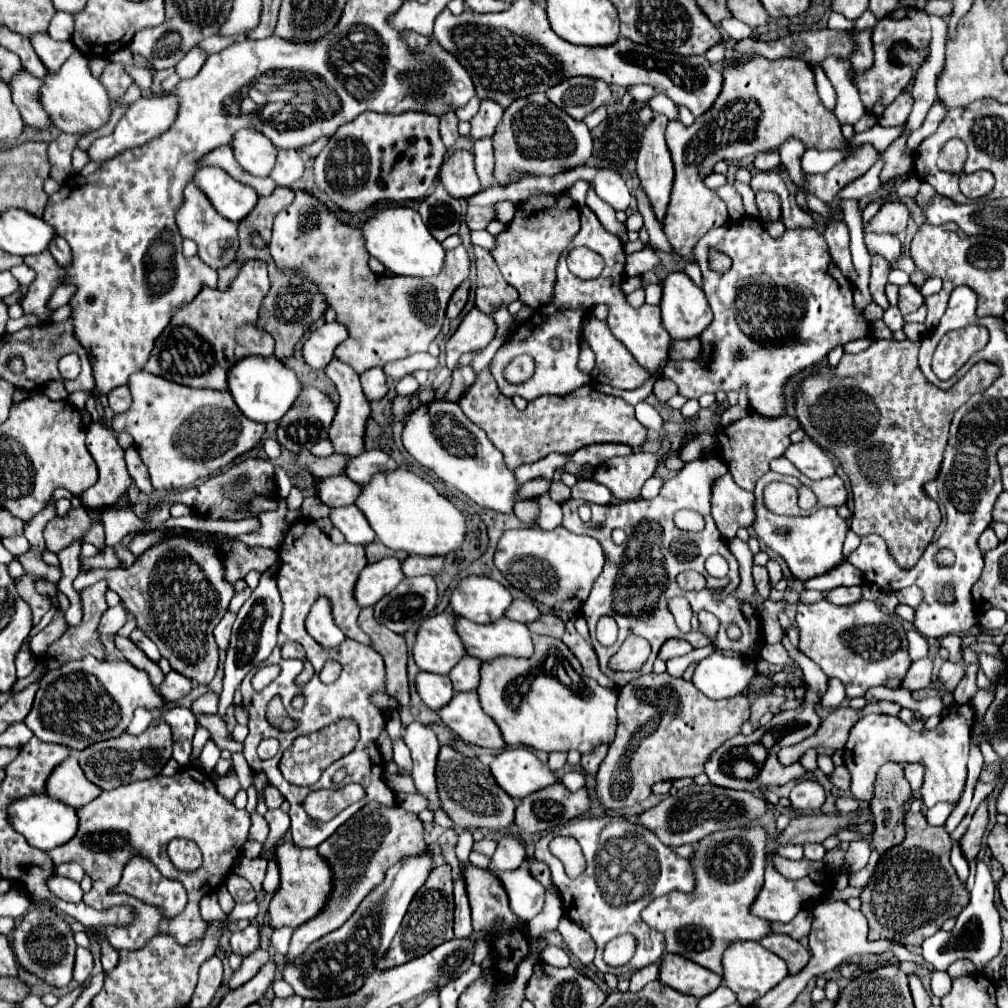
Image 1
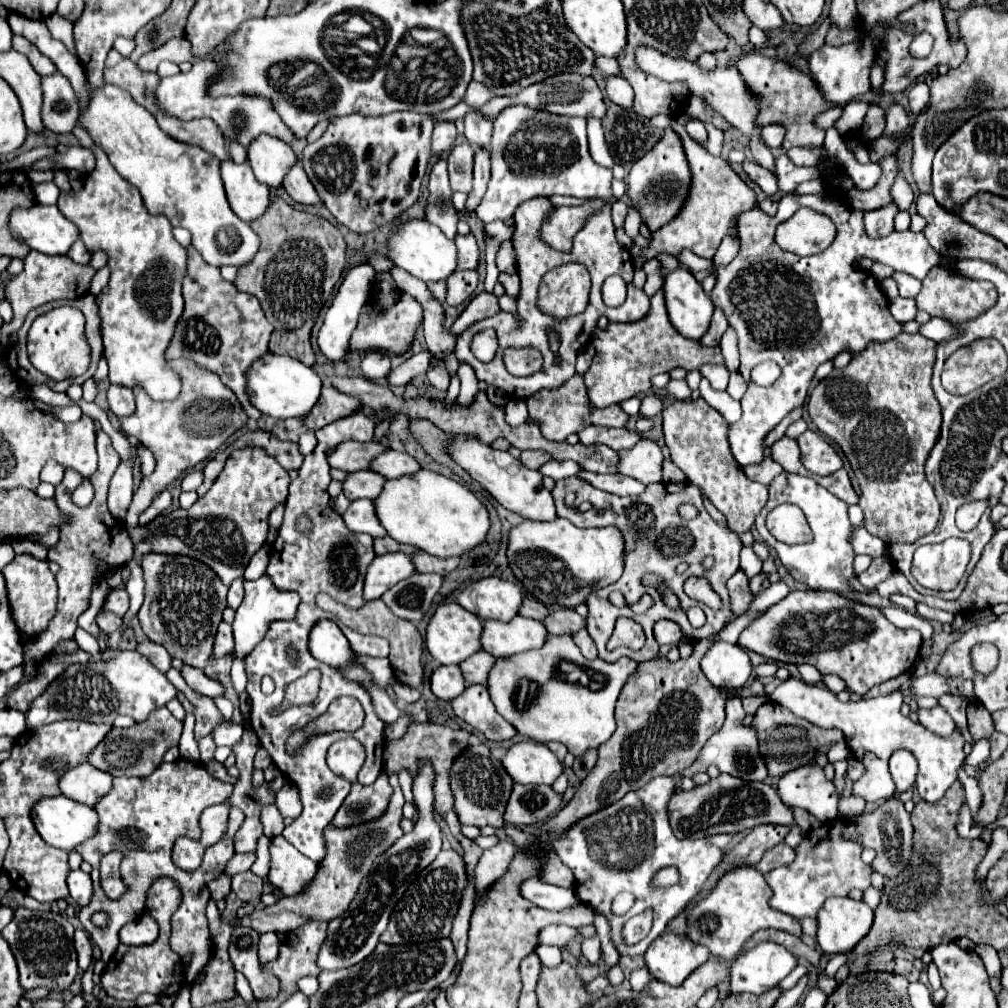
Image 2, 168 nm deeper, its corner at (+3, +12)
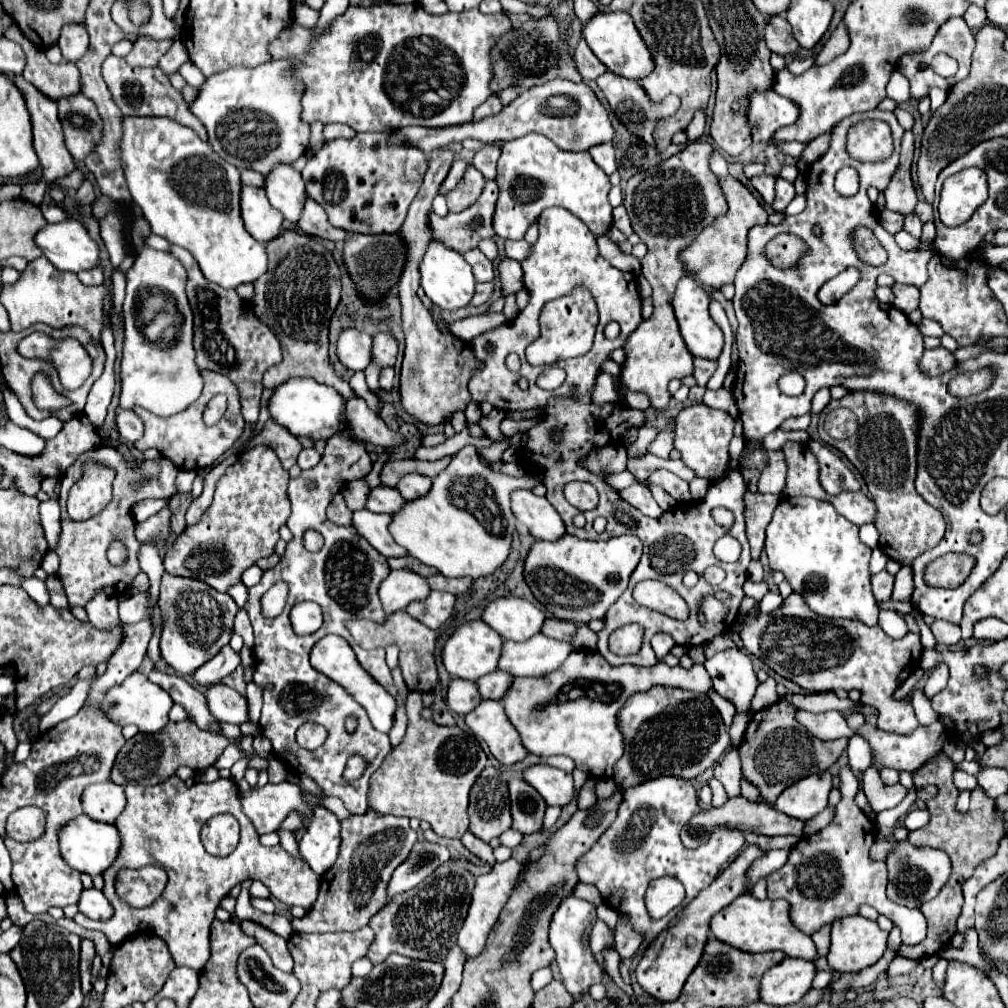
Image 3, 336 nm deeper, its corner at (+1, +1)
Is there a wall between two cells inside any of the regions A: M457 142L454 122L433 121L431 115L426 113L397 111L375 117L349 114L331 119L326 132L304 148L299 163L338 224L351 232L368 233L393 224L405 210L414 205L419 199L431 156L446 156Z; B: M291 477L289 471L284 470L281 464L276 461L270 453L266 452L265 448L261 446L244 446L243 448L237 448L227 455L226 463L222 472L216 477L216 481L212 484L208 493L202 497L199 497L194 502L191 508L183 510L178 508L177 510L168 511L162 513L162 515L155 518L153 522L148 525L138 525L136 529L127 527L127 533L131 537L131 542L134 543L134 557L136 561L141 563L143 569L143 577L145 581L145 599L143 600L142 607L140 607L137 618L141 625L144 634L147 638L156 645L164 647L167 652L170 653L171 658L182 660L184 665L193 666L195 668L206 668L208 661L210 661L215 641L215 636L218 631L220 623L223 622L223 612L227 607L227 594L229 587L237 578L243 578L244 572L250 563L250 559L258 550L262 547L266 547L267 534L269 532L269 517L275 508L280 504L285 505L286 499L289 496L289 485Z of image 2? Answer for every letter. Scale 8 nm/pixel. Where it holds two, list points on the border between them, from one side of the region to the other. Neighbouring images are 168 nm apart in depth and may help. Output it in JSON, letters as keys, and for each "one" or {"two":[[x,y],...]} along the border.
{"A":{"two":[[435,121],[430,136],[431,155]]},"B":{"two":[[140,561],[144,555],[150,552],[192,557],[205,563],[228,587]]}}

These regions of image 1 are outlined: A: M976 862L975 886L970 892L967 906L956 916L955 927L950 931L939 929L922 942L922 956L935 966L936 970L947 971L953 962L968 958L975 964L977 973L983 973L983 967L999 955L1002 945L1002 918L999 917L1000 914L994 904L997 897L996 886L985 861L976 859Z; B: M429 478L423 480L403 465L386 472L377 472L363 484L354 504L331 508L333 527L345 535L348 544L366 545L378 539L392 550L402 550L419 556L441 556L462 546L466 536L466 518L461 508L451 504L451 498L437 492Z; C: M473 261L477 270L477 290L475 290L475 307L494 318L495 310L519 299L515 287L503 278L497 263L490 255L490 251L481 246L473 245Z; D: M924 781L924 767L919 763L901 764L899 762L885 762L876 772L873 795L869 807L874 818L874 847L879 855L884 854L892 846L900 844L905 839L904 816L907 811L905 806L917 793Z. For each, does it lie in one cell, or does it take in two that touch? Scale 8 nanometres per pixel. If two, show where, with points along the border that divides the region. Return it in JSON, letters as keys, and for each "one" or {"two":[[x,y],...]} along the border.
{"A":"one","B":{"two":[[353,504],[364,515],[376,538]]},"C":"one","D":{"two":[[904,765],[904,776],[909,787],[914,792]]}}

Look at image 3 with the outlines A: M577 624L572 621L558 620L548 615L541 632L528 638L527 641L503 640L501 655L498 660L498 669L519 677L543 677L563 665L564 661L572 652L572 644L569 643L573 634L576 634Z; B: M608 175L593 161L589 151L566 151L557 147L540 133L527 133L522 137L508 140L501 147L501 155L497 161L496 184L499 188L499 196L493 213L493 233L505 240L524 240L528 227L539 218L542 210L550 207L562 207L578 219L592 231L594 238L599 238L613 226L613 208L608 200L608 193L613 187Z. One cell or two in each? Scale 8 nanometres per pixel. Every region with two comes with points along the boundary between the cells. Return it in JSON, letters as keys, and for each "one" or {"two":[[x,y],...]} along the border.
{"A":{"two":[[541,631],[545,636],[568,642]]},"B":"one"}

